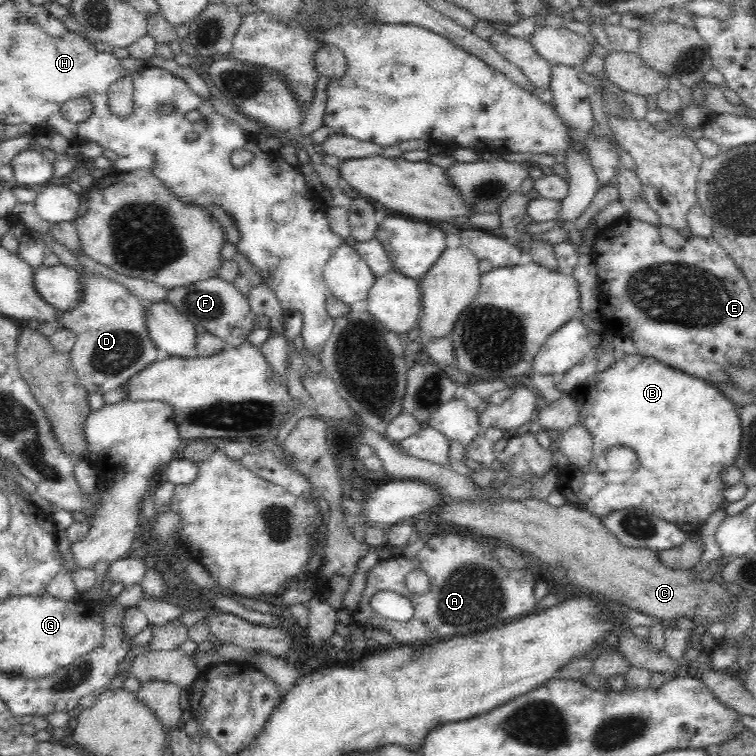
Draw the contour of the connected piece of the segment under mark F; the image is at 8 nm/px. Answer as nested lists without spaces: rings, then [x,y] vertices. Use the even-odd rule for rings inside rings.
[[[216,276],[167,289],[165,300],[195,325],[204,326],[208,332],[221,338],[226,349],[238,348],[243,343],[247,344],[249,332],[258,327],[254,325],[256,314],[250,311],[247,298],[242,296],[231,282]]]

